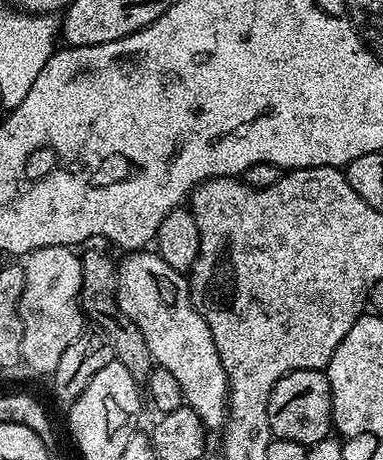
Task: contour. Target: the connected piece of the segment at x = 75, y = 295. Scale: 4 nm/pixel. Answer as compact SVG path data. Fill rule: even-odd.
M46 246L28 253L23 261L24 285L20 298L22 318L23 367L37 372L44 378L55 372L66 346L78 338L86 320L80 310L80 287L82 286L82 264L80 256L68 246Z

